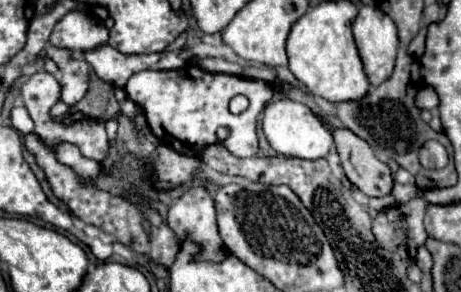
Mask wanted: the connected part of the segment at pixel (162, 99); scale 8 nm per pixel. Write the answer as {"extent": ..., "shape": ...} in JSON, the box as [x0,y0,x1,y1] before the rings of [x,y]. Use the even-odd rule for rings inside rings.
{"extent":[127,66,275,158],"shape":[[[185,66],[181,70],[137,72],[127,82],[127,98],[145,110],[151,132],[169,148],[179,154],[199,156],[201,150],[215,142],[215,130],[219,126],[229,128],[225,146],[239,158],[257,154],[257,116],[265,104],[273,98],[275,90],[265,80],[233,78],[229,74],[209,74],[197,66]],[[237,94],[249,98],[249,108],[241,116],[233,116],[227,108],[229,100]]]}

